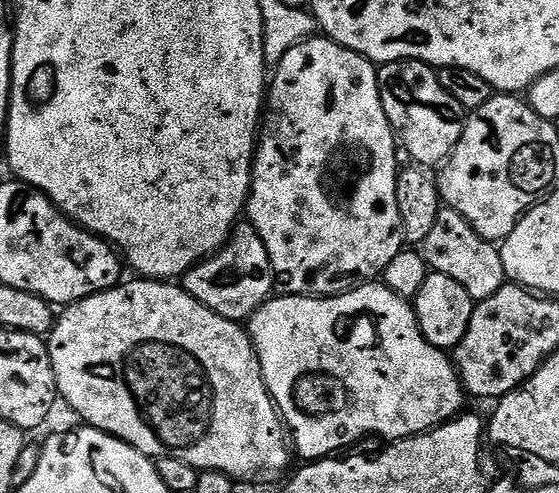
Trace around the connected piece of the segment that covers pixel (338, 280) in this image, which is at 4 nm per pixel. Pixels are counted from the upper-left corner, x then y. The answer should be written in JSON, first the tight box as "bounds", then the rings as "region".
{"bounds":[247,36,403,298],"region":[[[314,36],[308,38],[306,42],[295,44],[295,48],[291,48],[287,56],[283,56],[283,60],[276,62],[274,70],[277,71],[274,74],[272,71],[271,81],[267,86],[263,121],[259,127],[259,141],[253,155],[253,182],[249,185],[247,222],[255,228],[255,232],[267,248],[278,295],[303,294],[315,298],[330,298],[336,294],[345,294],[349,290],[354,290],[356,286],[380,279],[385,273],[387,264],[391,264],[391,260],[395,260],[395,256],[399,256],[399,252],[403,249],[399,200],[395,200],[395,184],[399,173],[399,165],[397,166],[399,143],[387,120],[387,112],[383,112],[383,100],[379,96],[377,83],[378,67],[362,54],[340,46],[330,38]]]}

